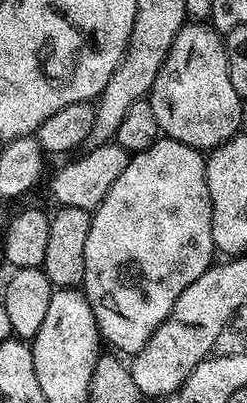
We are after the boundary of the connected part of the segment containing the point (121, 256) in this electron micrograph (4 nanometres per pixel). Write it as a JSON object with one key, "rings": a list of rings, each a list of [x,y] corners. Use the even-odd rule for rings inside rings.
{"rings":[[[160,138],[148,150],[133,153],[124,170],[120,170],[120,178],[112,182],[112,190],[93,209],[88,243],[84,245],[84,278],[80,288],[92,306],[101,339],[122,354],[141,351],[164,318],[168,318],[172,306],[176,306],[176,298],[215,260],[206,156],[197,148],[169,138]]]}

